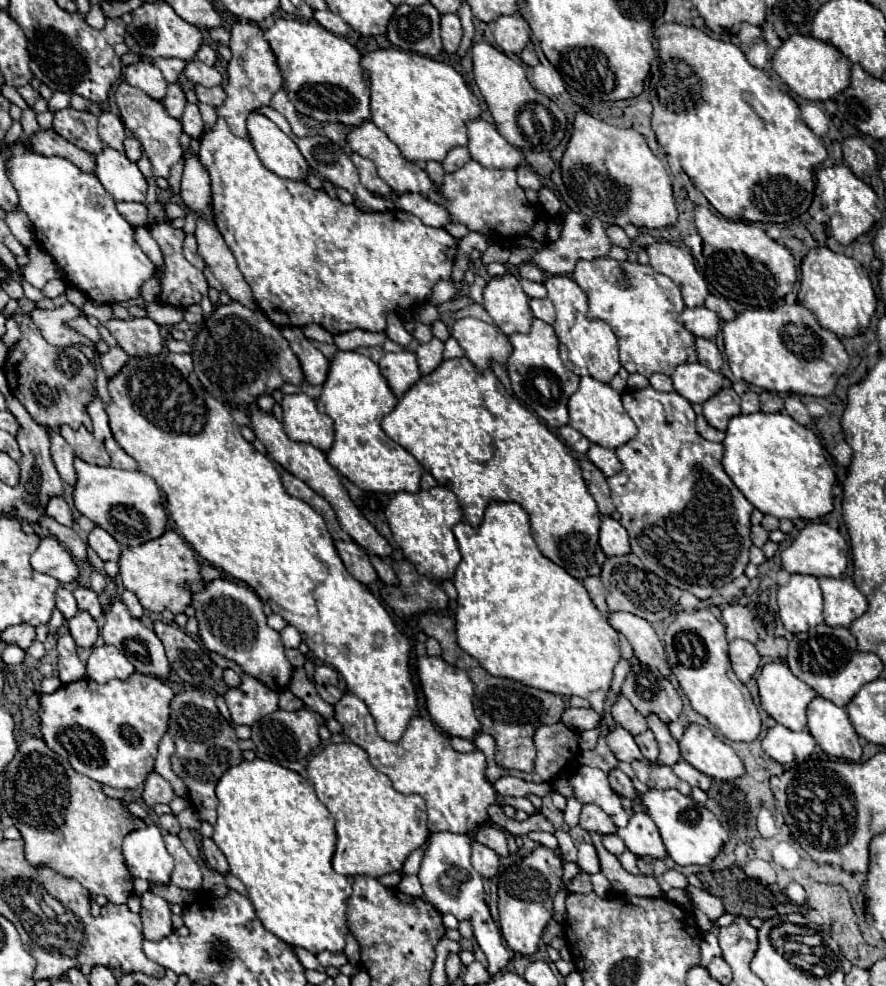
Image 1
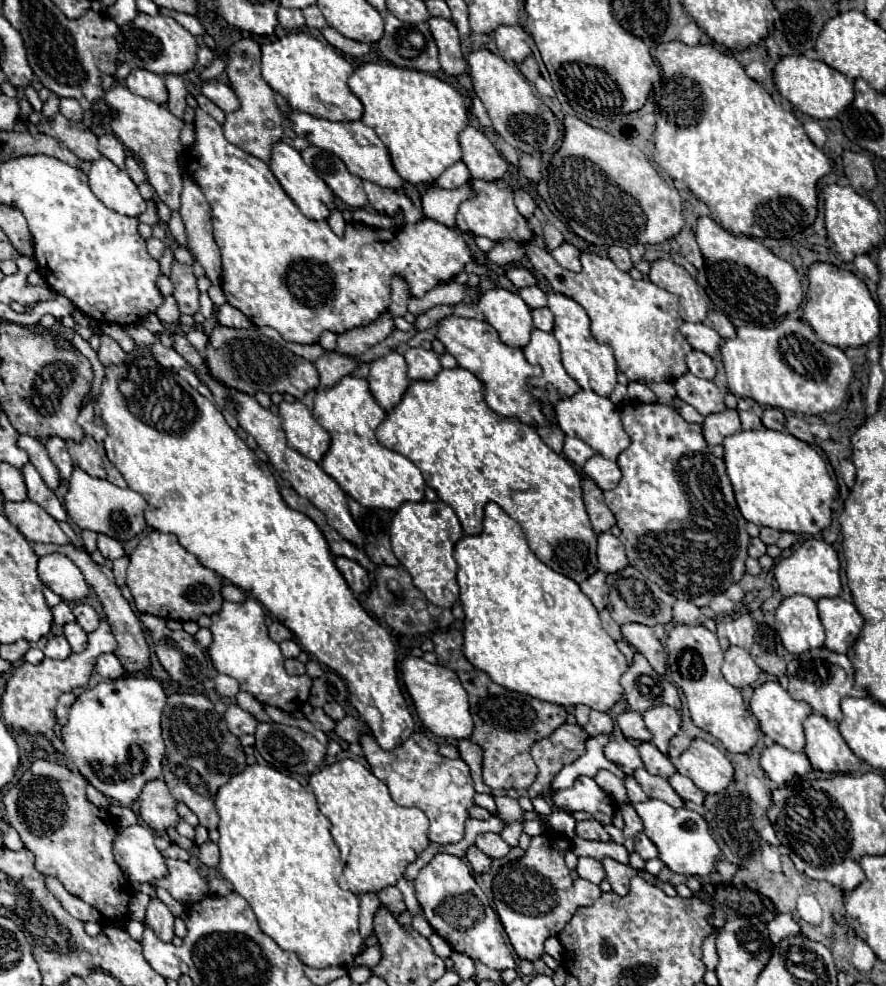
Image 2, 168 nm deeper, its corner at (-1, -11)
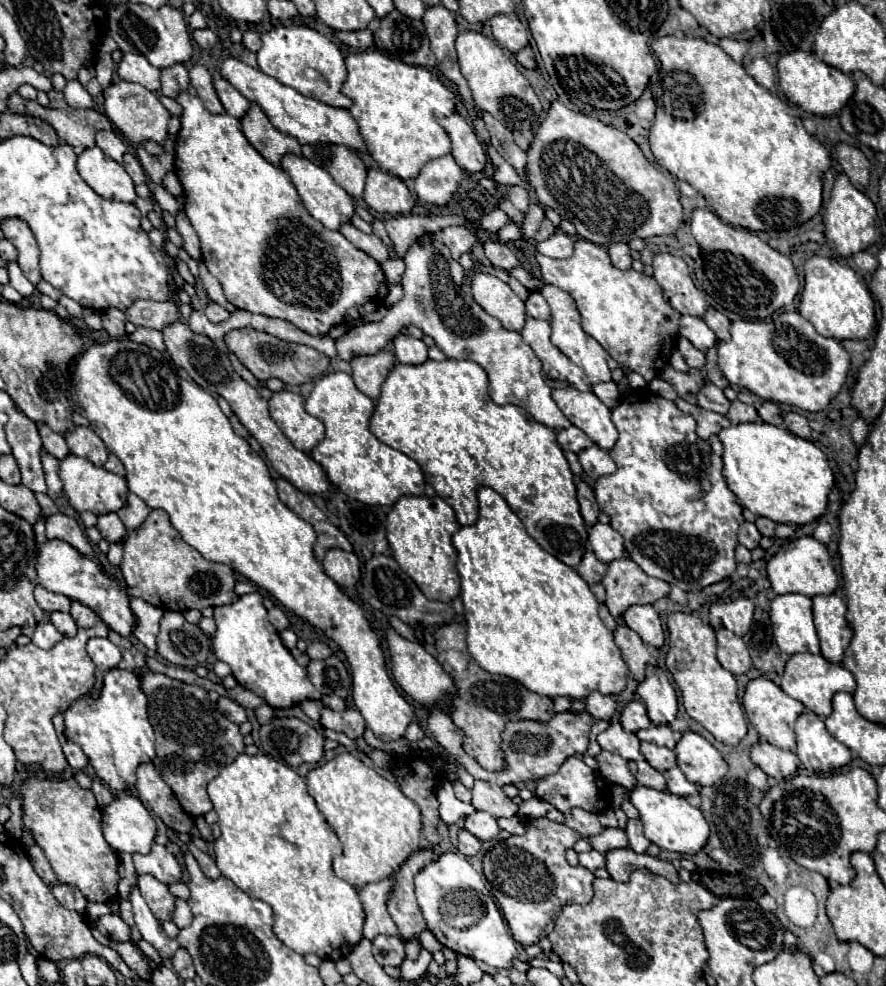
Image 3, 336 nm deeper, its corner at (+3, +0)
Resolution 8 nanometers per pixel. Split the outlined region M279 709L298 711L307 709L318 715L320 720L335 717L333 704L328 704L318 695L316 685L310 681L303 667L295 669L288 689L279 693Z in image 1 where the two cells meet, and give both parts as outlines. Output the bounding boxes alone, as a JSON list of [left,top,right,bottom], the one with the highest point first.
[[287,667,335,720],[279,690,306,711]]

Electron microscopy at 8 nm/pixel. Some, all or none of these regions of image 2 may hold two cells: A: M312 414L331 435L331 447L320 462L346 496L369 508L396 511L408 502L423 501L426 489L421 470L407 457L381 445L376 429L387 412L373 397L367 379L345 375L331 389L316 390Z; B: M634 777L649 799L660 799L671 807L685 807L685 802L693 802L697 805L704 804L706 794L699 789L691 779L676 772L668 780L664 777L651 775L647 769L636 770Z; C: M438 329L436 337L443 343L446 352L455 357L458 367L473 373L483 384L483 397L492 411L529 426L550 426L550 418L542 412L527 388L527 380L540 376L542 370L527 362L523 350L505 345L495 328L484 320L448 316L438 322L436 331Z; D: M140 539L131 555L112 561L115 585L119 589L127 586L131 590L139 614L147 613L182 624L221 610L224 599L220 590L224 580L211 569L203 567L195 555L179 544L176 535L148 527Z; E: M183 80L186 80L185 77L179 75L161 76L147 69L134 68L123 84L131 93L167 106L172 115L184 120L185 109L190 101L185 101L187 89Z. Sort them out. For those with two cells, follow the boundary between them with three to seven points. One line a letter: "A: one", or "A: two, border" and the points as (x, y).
A: one
B: two, border (668, 780), (670, 786), (685, 801)
C: one
D: two, border (128, 556), (125, 570), (126, 585)
E: two, border (164, 76), (163, 84), (167, 92), (166, 105)

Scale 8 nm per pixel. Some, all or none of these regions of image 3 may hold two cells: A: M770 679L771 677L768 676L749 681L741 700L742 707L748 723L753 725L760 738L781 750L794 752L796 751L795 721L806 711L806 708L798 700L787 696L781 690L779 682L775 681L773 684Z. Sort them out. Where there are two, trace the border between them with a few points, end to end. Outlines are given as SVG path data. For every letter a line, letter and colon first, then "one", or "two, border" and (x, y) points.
A: one

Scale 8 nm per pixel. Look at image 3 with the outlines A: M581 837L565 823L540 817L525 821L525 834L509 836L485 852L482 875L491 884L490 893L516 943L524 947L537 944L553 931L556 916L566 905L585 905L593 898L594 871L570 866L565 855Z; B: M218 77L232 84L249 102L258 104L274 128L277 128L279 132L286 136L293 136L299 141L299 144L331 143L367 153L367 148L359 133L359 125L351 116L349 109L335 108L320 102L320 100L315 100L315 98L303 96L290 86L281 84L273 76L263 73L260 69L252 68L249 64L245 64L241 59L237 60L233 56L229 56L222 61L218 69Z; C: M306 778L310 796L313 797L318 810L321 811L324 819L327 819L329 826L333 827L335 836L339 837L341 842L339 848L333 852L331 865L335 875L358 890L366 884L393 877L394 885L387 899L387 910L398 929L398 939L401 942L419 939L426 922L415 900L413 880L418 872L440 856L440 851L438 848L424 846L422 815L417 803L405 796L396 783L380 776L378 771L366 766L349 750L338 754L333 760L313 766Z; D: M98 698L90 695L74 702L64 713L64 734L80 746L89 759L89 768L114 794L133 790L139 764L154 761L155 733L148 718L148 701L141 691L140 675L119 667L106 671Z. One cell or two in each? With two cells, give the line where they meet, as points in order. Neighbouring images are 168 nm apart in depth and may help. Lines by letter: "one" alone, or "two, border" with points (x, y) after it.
A: one
B: one
C: two, border (423, 845), (406, 860), (391, 876)
D: one

